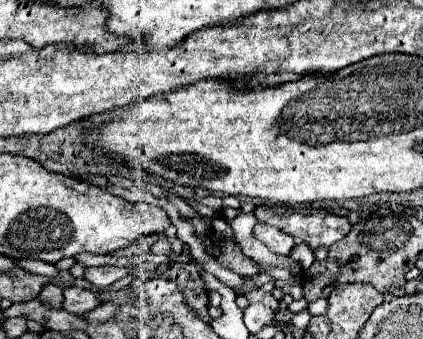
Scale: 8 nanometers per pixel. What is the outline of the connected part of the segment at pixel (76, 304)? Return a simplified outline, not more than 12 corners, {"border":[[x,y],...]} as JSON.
{"border":[[65,288],[63,308],[71,314],[95,310],[101,302],[97,294]]}

